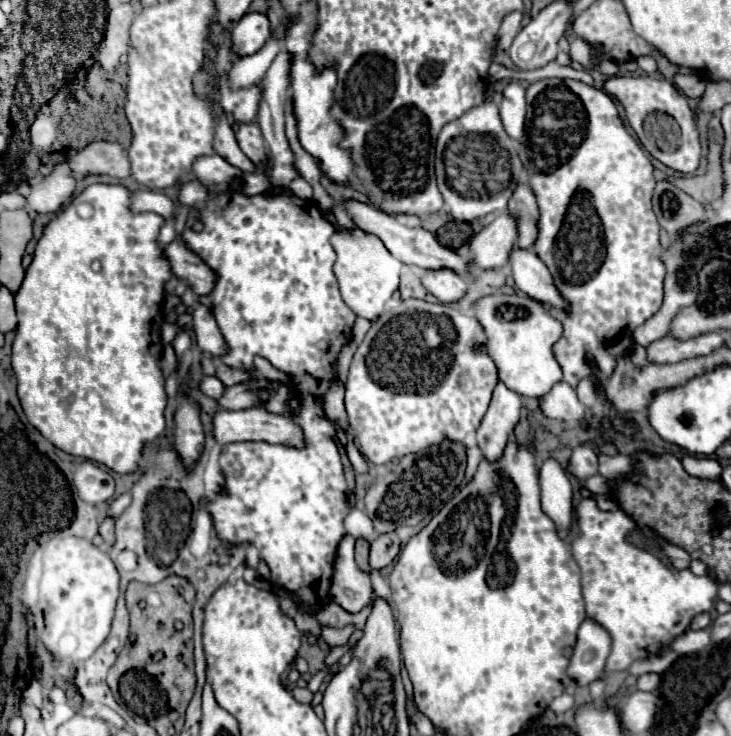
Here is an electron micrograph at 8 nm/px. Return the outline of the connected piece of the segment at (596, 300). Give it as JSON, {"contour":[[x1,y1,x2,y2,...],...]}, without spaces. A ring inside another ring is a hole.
{"contour":[[544,78,544,80,538,80,538,82,534,82,534,84,530,84,526,88,526,100,528,100,526,146,530,148,532,154,520,154,520,160,522,160,522,164,524,164,526,172,528,172,530,186,534,190,534,194,536,194,538,208,540,208,540,232,538,232,538,238,536,238,536,244,534,244,534,252,542,258,542,262,552,272,556,288,560,290,560,294,570,302,570,314,572,316,564,316,564,312,556,312,556,308,552,308,550,312,552,312,552,316,556,316,564,324,564,334,562,334,560,342,556,344,554,352,556,352,558,364,562,366,564,380,572,388,576,388,582,378,592,374,592,372,588,372,588,364,584,364,584,348,588,348,588,352,592,352,592,356,596,356,596,362,600,364,600,370,610,370,610,374,612,374,612,364,616,364,616,356,622,350,624,352,630,350,630,346,632,346,632,338,630,338,632,330,636,326,640,326,644,320,648,320,650,316,654,316,660,310,660,306,662,306,662,294,664,294,662,282,664,282,664,276,666,276,666,266,660,260,660,256,662,256,662,246,660,246,660,240,658,240,660,226,658,226,656,214,652,210,652,192,654,192,654,186,656,186,654,168,652,168,650,160,644,156,644,152,640,150,640,146,636,144,636,140,624,128,624,122,620,120,620,114,618,114,618,108,614,104,614,100,604,90,598,90,598,88,588,86,584,82,578,82,578,80],[602,232,604,232,604,246,606,246,604,262,602,262]]}

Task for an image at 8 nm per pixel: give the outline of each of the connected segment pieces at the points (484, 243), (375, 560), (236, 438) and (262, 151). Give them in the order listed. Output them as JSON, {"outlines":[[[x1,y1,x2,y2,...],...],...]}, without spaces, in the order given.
{"outlines":[[[504,212,470,242,476,268,504,268,518,244,518,220]],[[394,532,380,534,370,544,370,566,382,570,396,560,398,552,400,552,400,540,396,538,396,534]],[[248,408,248,410,220,410,214,416,214,438,218,444,228,442,268,442,268,444,284,444,290,448,304,448,306,438,302,428,292,422,288,416,274,414,266,408]],[[240,124,236,132,236,140,240,150,254,162,260,164,266,158,266,148,264,148,264,138,258,128,258,124]]]}

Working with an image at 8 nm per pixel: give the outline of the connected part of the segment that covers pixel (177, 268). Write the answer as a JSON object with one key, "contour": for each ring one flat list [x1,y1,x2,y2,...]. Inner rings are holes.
{"contour":[[182,238,170,242,164,248,164,256,168,256,174,276,188,280,198,296,210,296,216,286,216,274,196,252,188,248]]}

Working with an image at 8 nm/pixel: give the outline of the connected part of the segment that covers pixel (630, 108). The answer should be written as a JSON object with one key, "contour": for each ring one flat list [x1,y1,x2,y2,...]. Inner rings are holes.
{"contour":[[648,74,614,76,606,80,604,90,622,102,632,130,656,160,682,174,692,174,698,168,702,146,694,114,686,102,686,96,682,96,666,78,648,76]]}

